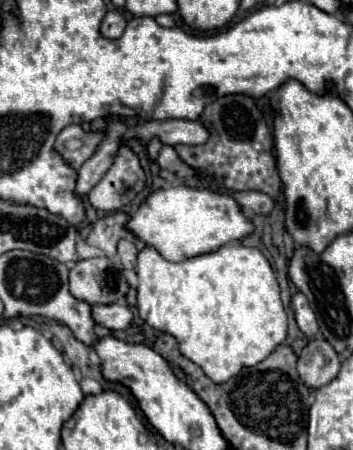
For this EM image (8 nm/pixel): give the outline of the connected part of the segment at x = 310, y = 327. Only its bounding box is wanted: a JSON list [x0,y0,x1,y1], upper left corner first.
[293,293,319,337]

